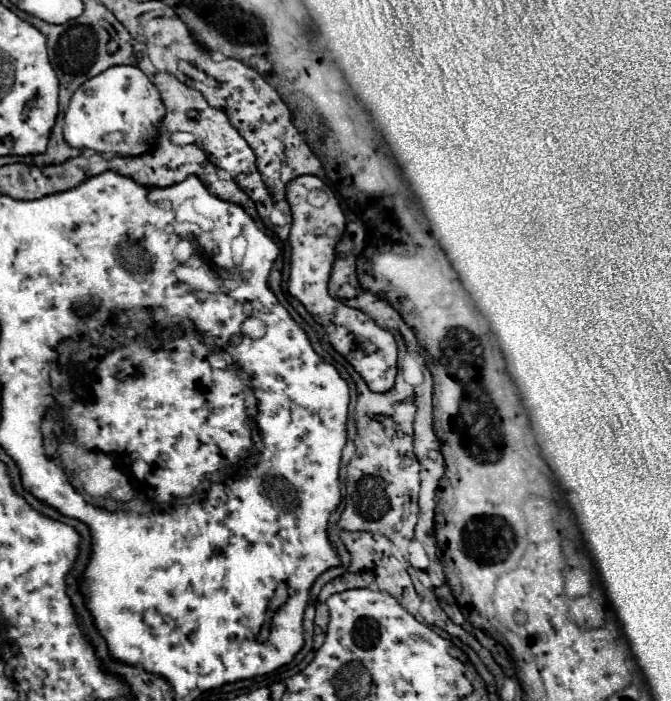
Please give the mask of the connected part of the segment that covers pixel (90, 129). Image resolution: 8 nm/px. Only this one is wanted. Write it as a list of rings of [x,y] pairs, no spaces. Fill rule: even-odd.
[[[110,67],[104,73],[88,79],[70,99],[64,115],[64,139],[72,147],[94,151],[114,151],[120,155],[144,153],[156,137],[156,123],[166,109],[158,89],[138,67]],[[112,135],[122,135],[122,141],[112,143]]]

